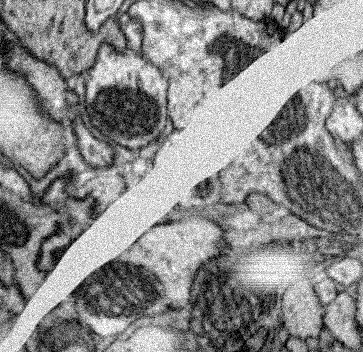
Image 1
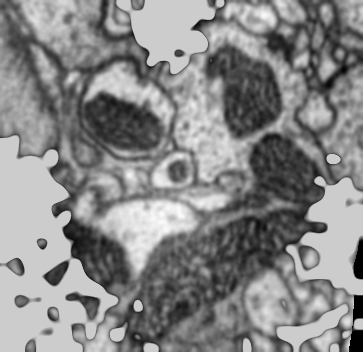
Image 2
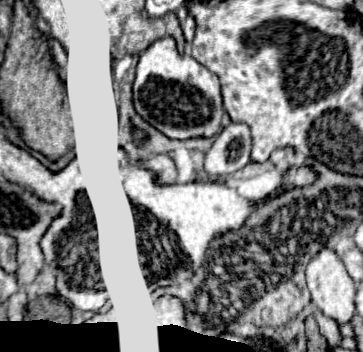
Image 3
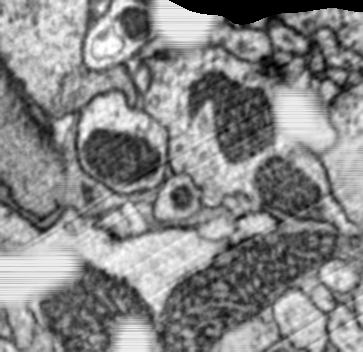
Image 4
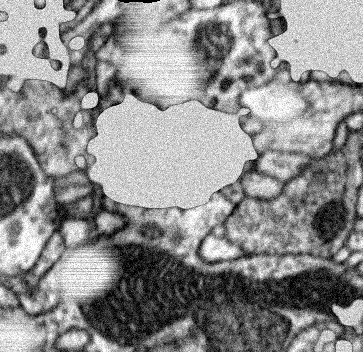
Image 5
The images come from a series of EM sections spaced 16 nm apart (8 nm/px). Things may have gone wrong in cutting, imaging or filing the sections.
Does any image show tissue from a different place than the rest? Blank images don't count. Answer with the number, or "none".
5

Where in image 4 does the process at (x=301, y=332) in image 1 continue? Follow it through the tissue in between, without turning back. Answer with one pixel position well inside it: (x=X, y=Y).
(x=306, y=326)

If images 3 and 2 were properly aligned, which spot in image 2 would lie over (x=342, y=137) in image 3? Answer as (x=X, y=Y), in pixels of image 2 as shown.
(x=289, y=163)

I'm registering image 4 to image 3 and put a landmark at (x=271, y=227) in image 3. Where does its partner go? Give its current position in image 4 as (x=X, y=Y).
(x=237, y=267)

